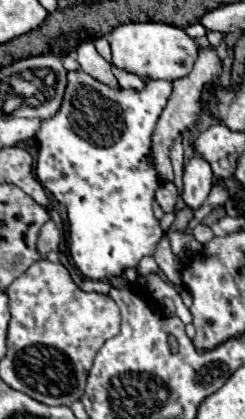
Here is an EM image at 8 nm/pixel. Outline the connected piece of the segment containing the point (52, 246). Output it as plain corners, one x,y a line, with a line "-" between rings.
50,220
50,222
42,228
42,232
40,232
40,238
38,238
38,252
40,252
42,256
46,256
50,250
56,250
58,242
60,242
60,232
58,232
56,224

